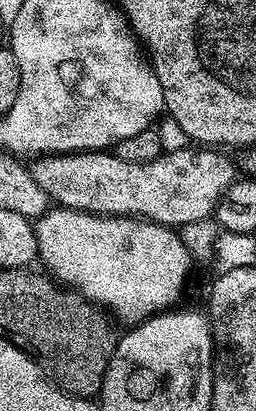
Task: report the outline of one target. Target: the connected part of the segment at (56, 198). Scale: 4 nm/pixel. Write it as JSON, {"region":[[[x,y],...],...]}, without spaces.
{"region":[[[195,145],[187,146],[191,147],[183,147],[180,151],[168,150],[166,153],[158,155],[158,157],[148,163],[130,163],[129,161],[121,161],[121,158],[117,157],[110,150],[40,154],[38,158],[34,160],[36,163],[32,162],[30,164],[31,176],[33,177],[33,181],[37,181],[37,185],[41,185],[41,189],[45,189],[48,200],[50,200],[52,204],[60,207],[68,207],[74,211],[90,211],[101,215],[130,215],[132,217],[142,217],[144,219],[150,219],[153,223],[162,223],[165,227],[180,229],[185,226],[187,222],[199,221],[201,218],[212,217],[215,206],[219,204],[220,196],[223,195],[227,186],[234,183],[237,178],[237,172],[235,172],[234,165],[221,155],[223,153],[220,150],[200,149]]]}

